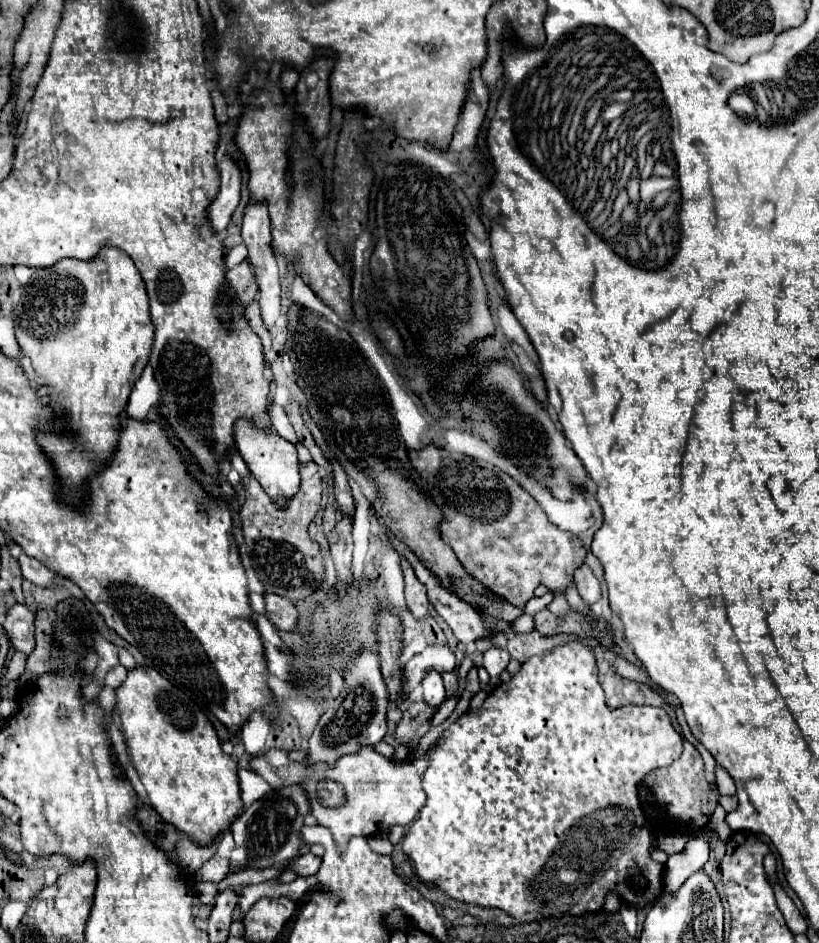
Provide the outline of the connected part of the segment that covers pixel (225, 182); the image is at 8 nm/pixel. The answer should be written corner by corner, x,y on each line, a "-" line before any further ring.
224,156
220,162
220,194
208,210
208,218
214,232
222,232
228,226
240,202
240,186
242,186
242,176
236,160
232,156

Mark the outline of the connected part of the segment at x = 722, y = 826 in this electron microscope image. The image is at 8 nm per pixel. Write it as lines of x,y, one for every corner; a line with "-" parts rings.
716,806
716,810
714,810
710,822
706,824
706,828
710,828
714,834
718,834
718,838
720,838
722,842
726,842
726,840
730,838
732,830
730,830
730,826
726,824
726,810
724,810
722,806

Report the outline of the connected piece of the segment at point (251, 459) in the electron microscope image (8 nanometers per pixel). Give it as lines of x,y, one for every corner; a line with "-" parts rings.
246,418
236,422
236,448
240,452
240,456
244,458
250,474
260,482
260,486
264,488
264,492
272,498
272,502
278,508
284,508
286,502
298,492
300,488
300,470
298,470
298,454
296,454
296,446
286,442
278,432
270,430
258,430
252,422
248,422

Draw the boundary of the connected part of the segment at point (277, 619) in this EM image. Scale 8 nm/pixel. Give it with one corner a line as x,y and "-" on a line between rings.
266,594
264,600
266,600
268,618
272,620
272,624
278,630
288,630
288,632
296,630
296,626
298,626
298,610
288,598
282,598
282,596
276,596
276,594

